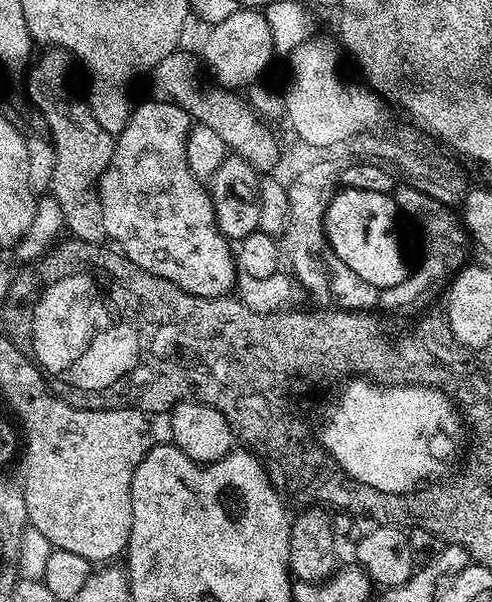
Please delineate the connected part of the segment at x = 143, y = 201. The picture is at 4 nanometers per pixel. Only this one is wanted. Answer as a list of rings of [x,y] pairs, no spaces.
[[[150,101],[143,103],[142,106],[134,105],[132,107],[127,124],[122,128],[120,134],[116,135],[111,164],[106,168],[101,181],[97,184],[97,195],[101,201],[101,211],[103,212],[105,238],[126,258],[139,264],[139,268],[143,268],[155,276],[163,276],[163,280],[171,280],[171,284],[175,284],[183,292],[191,292],[195,296],[203,296],[204,298],[220,298],[228,295],[235,286],[235,254],[231,249],[230,239],[225,238],[217,227],[217,217],[213,212],[213,205],[209,200],[208,191],[203,185],[202,179],[195,177],[187,164],[185,139],[191,127],[189,113],[176,106],[174,102]]]

